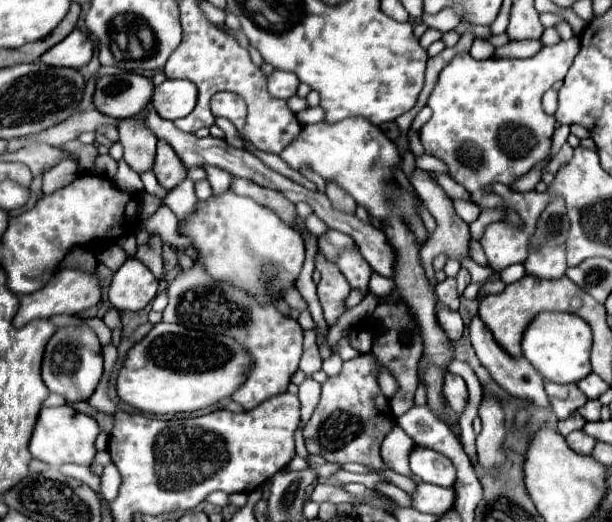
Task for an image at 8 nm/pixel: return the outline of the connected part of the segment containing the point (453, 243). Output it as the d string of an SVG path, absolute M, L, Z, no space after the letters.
M416 168L414 174L410 176L410 182L412 186L416 188L420 200L424 202L424 206L430 210L430 214L436 218L436 230L432 232L430 240L422 246L420 250L420 260L424 264L424 270L426 270L426 276L430 280L430 284L434 286L434 268L432 268L432 260L438 256L438 254L446 254L448 258L454 258L454 260L462 260L468 256L468 250L470 250L470 228L468 224L454 212L452 208L452 200L444 194L444 190L438 188L438 184L428 176L428 172Z

